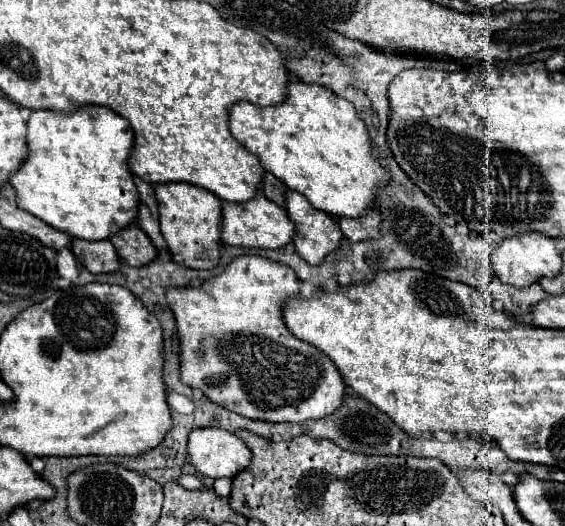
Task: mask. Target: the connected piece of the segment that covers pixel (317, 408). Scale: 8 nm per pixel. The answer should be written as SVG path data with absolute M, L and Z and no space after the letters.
M237 256L219 276L205 280L199 288L167 288L167 304L177 322L181 382L193 386L193 390L201 390L211 402L251 420L305 422L333 414L343 402L345 384L321 350L299 342L285 328L281 306L295 296L299 296L299 286L293 270L263 256Z

